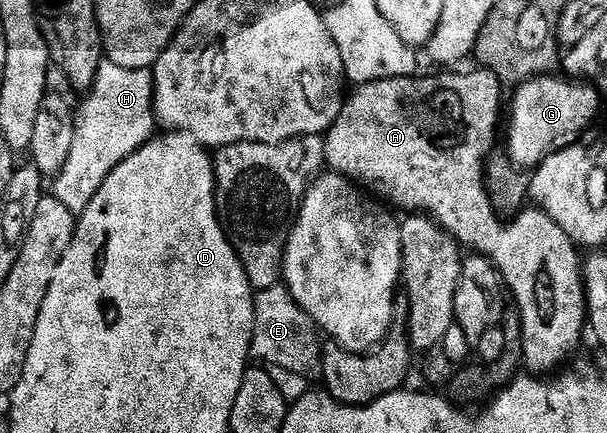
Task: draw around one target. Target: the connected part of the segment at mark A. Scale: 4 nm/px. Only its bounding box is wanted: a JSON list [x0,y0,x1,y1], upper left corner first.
[324,67,588,375]

